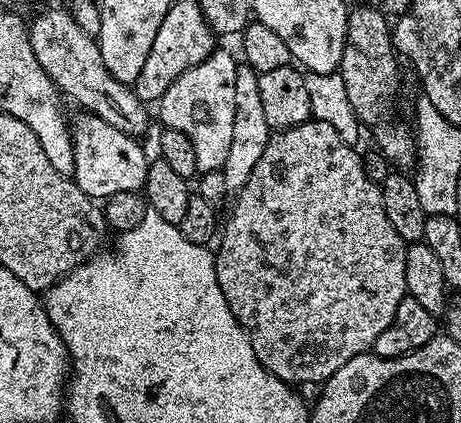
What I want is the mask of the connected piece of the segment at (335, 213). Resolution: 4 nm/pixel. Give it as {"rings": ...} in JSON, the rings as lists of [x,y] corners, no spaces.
{"rings":[[[312,119],[297,127],[272,132],[261,159],[257,159],[257,167],[253,167],[253,175],[249,175],[243,188],[238,190],[236,197],[239,198],[231,209],[231,218],[228,219],[227,226],[225,221],[218,238],[219,249],[215,253],[217,283],[221,283],[221,291],[225,291],[225,299],[233,315],[249,335],[249,343],[253,343],[253,355],[257,355],[261,367],[292,387],[318,386],[328,381],[337,367],[345,367],[349,359],[368,352],[374,346],[377,335],[381,335],[381,331],[393,323],[393,315],[397,315],[397,303],[401,303],[401,299],[407,296],[405,255],[408,242],[403,241],[397,231],[393,231],[393,223],[389,223],[385,216],[383,190],[365,175],[362,156],[355,152],[356,146],[345,143],[345,139],[341,139],[341,135],[337,135],[337,131],[333,131],[333,127],[324,121]]]}

